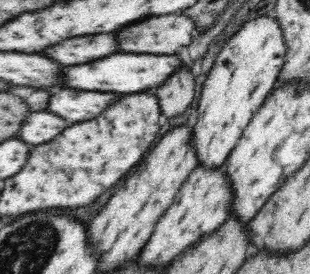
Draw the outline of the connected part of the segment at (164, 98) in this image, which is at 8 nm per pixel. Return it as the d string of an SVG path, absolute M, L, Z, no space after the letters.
M183 64L167 78L165 84L157 87L156 94L161 112L167 119L183 114L192 104L194 92L194 77L190 68Z

